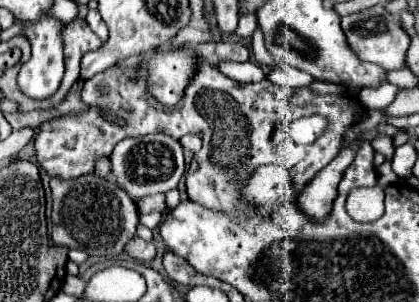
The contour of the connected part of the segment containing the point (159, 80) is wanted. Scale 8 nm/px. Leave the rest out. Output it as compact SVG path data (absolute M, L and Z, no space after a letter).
M237 41L189 43L189 49L173 49L173 55L157 55L157 59L147 59L147 61L143 61L143 63L141 63L141 65L137 65L137 67L145 69L147 93L149 93L149 95L153 95L153 97L155 97L159 103L163 103L165 107L173 107L173 105L177 105L177 103L185 97L185 89L187 89L187 85L191 83L191 79L195 77L197 67L199 67L199 63L201 63L201 61L209 63L211 67L217 67L221 61L239 61L239 63L243 63L243 61L249 61L249 49L247 49L245 45L241 45L241 43L237 43Z

